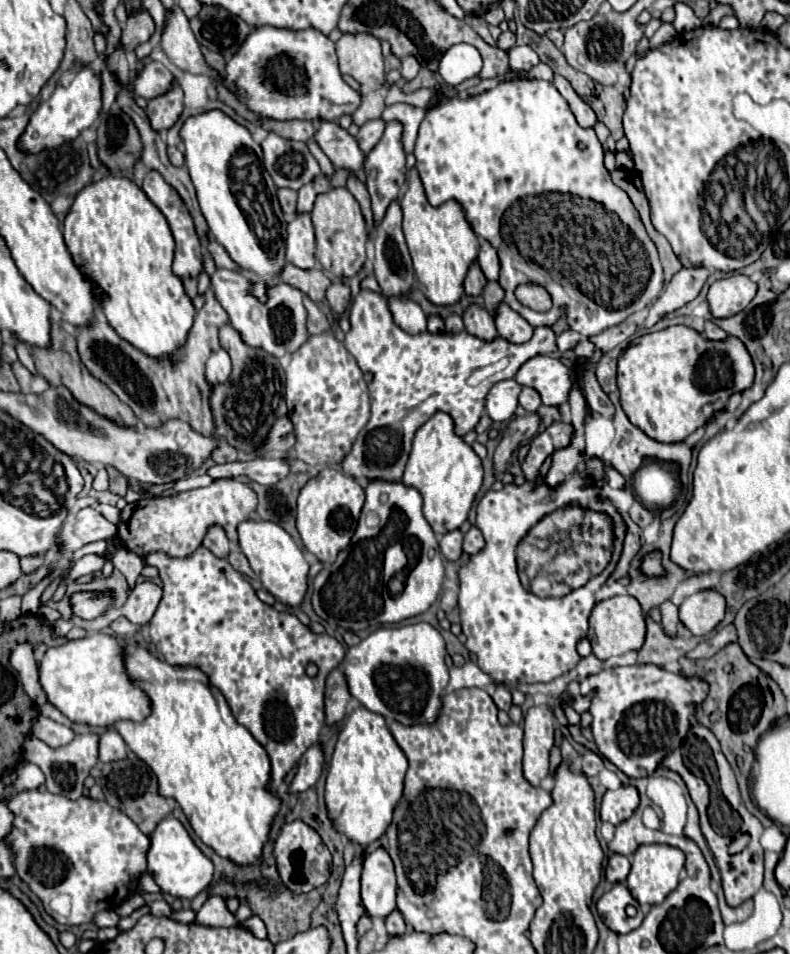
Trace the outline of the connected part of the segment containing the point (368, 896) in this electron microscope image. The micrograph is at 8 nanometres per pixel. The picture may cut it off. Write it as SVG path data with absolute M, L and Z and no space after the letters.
M376 848L364 860L362 906L368 916L384 918L396 908L396 876L386 848Z

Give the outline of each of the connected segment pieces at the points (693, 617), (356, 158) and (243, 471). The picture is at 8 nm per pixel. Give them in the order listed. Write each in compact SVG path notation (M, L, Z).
M702 590L688 596L680 604L680 622L694 636L706 636L722 622L724 608L726 608L726 602L718 592Z
M320 122L314 140L336 168L344 168L348 172L358 172L364 168L366 154L360 150L358 142L336 122Z
M256 458L250 462L232 462L232 464L216 464L214 468L208 470L212 478L238 478L238 476L248 476L250 480L270 486L280 482L284 476L288 476L290 466L284 458L268 460L268 458Z

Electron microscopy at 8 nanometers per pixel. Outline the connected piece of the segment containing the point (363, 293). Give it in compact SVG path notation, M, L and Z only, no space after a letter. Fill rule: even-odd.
M360 290L360 294L354 298L350 308L350 324L352 330L346 334L344 346L356 358L360 370L372 372L374 376L368 384L372 412L352 450L338 466L354 480L366 478L366 482L400 482L416 430L426 424L426 420L430 420L436 412L446 412L454 420L456 436L468 434L478 424L484 412L486 394L496 382L514 378L520 366L534 356L558 352L556 334L550 326L538 326L526 344L510 344L502 338L486 344L484 340L470 336L466 330L458 334L408 334L394 324L386 300L372 290ZM502 358L510 358L502 372L496 372L478 386L468 384L474 370L490 366Z

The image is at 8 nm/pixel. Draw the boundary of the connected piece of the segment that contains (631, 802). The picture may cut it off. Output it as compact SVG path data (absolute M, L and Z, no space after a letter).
M620 786L618 790L608 790L602 798L600 818L602 822L610 822L616 826L628 820L638 808L638 804L640 804L640 796L636 786Z

